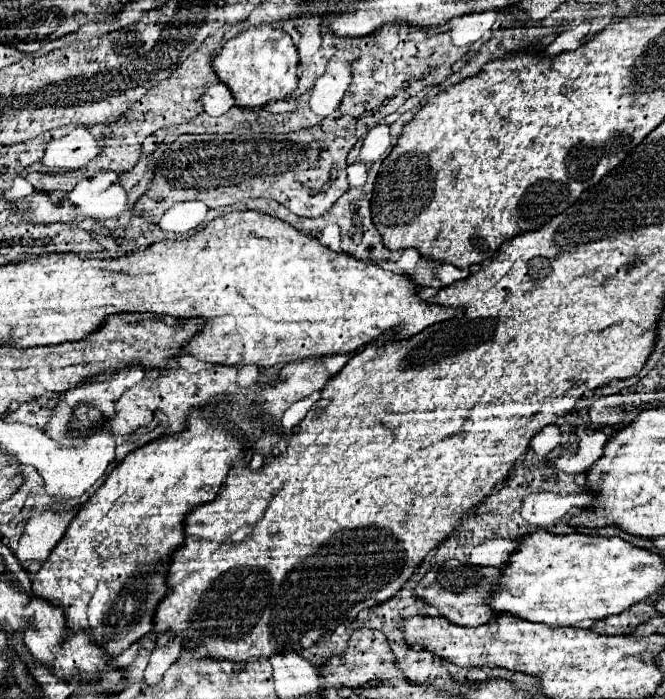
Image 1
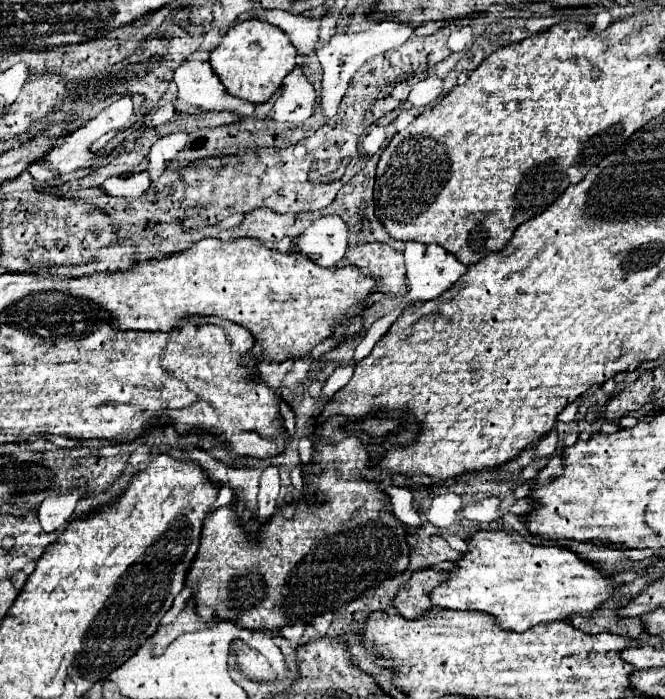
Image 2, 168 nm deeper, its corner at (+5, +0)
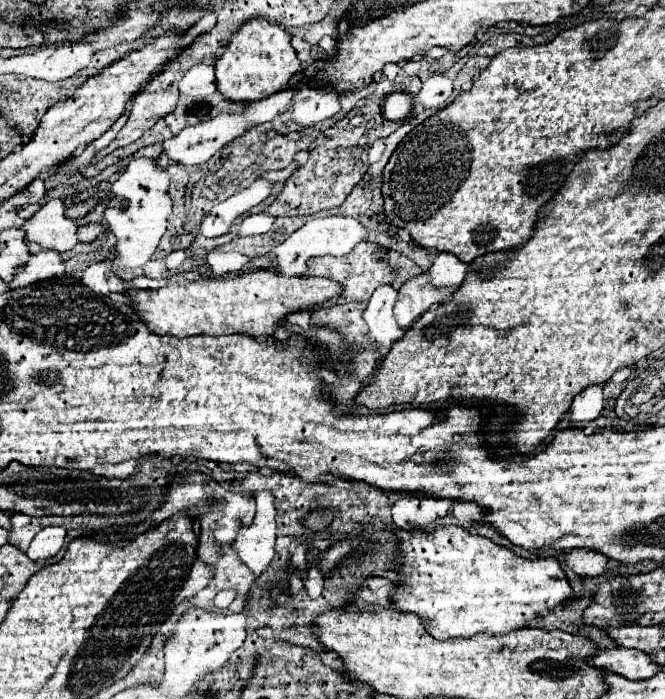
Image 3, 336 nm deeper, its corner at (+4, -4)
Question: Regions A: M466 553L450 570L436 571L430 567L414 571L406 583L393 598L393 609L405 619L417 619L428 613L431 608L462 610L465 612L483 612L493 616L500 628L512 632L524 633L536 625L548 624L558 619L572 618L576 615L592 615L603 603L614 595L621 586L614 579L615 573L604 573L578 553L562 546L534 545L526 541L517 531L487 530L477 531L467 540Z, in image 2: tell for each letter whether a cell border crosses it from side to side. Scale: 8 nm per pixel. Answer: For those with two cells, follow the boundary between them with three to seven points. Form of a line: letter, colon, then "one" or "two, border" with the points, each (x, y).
A: two, border (448, 572), (445, 579), (428, 595), (429, 601), (434, 606)

